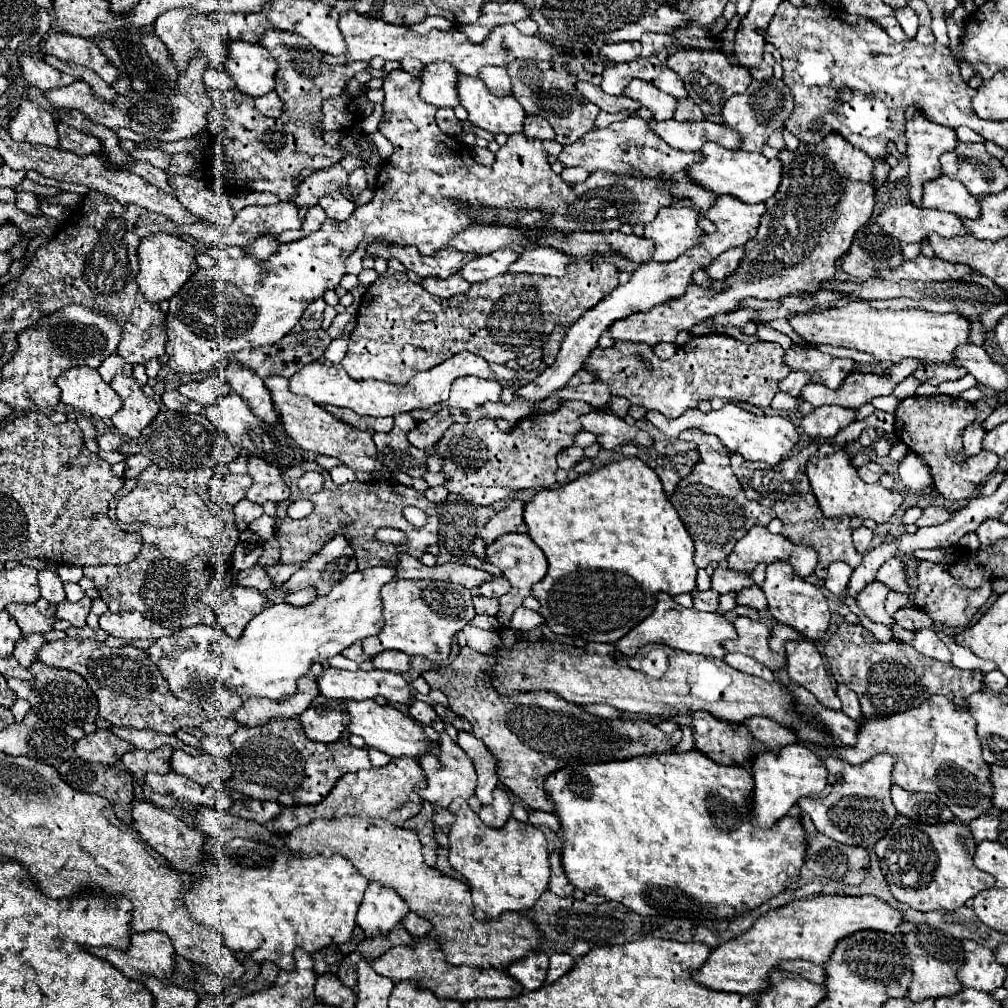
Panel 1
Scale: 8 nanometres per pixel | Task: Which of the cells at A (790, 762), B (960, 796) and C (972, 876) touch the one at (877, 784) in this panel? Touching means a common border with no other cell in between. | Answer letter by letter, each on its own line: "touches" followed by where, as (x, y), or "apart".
A: touches (814, 795)
B: touches (874, 757)
C: touches (886, 832)

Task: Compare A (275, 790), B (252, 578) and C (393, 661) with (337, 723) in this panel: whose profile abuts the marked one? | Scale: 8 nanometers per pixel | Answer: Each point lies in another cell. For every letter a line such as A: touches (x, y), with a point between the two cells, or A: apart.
A: touches (314, 740)
B: apart
C: apart

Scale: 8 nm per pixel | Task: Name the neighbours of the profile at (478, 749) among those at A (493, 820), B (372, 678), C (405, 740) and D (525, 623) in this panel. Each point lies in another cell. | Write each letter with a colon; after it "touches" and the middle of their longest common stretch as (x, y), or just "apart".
A: touches (492, 796)
B: apart
C: apart
D: apart

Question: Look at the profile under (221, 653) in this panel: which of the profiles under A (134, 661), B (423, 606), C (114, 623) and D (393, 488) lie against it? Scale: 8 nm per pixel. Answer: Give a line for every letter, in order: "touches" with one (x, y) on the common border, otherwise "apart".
A: touches (167, 682)
B: touches (381, 611)
C: touches (163, 636)
D: touches (377, 565)

